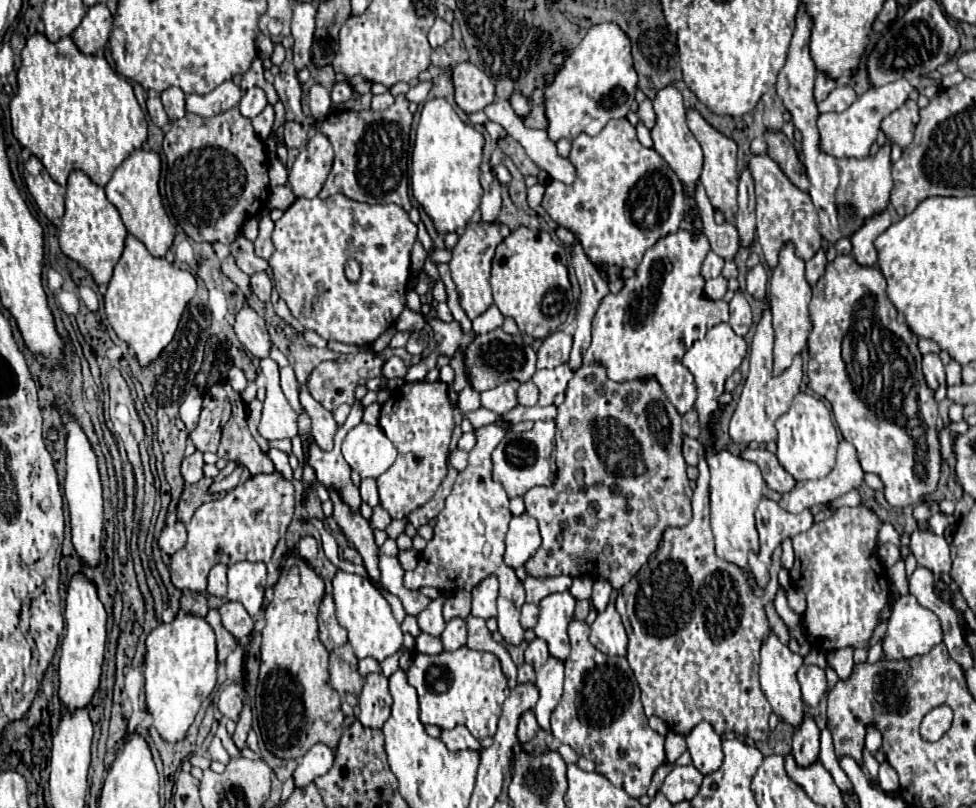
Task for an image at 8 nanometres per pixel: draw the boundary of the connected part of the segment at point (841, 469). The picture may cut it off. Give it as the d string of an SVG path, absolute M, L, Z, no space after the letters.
M840 441L836 467L828 477L814 481L798 481L796 487L782 495L780 507L790 513L802 513L812 505L824 505L858 489L864 481L864 471L856 457L856 449L848 441Z

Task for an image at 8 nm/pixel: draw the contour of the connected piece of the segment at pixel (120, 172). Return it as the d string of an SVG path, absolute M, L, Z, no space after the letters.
M132 151L122 165L118 165L106 183L106 197L118 209L128 233L138 237L154 257L164 257L174 241L174 225L170 223L162 197L158 191L160 179L160 155L154 151Z

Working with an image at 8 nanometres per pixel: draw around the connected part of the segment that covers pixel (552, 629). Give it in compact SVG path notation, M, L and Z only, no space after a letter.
M568 591L554 593L540 601L540 615L534 627L536 637L548 643L548 651L558 661L566 661L570 655L570 641L568 641L568 623L572 621L576 599L570 597Z

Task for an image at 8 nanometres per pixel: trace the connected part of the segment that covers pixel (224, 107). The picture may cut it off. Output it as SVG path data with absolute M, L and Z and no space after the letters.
M224 81L220 87L206 95L188 95L186 97L186 109L190 113L196 113L200 117L214 117L222 111L228 111L240 103L242 89L234 85L232 81Z

